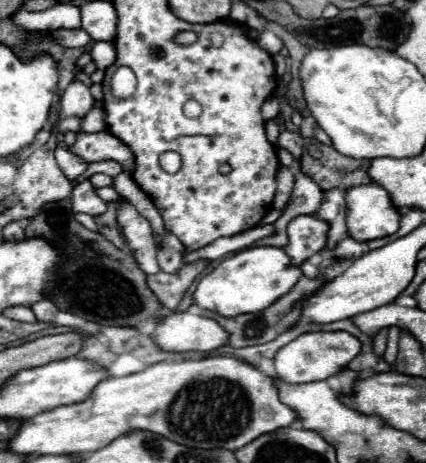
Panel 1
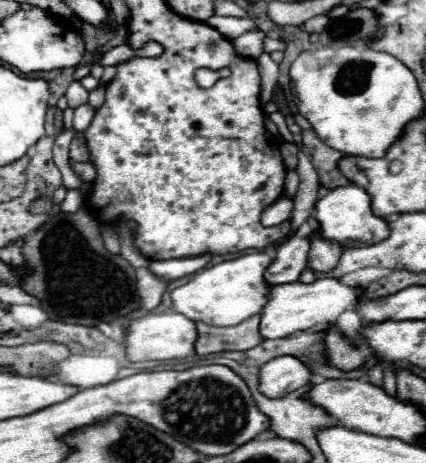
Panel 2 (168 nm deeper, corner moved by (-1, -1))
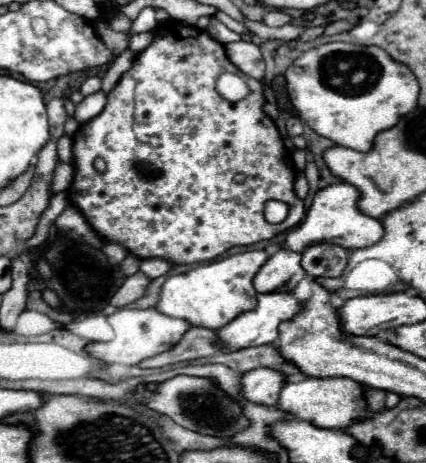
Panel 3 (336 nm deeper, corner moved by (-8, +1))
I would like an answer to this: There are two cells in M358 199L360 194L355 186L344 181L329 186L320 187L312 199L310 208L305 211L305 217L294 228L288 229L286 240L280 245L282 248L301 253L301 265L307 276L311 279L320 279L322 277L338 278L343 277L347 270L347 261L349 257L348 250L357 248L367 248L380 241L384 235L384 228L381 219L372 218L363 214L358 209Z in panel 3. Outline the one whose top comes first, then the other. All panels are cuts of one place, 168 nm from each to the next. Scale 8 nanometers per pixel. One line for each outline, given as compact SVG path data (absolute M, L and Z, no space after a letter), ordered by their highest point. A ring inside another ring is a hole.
M344 181L320 187L312 199L305 217L294 228L288 229L286 240L280 245L293 252L304 253L308 246L326 242L347 250L367 248L380 241L384 235L381 219L372 218L358 209L360 194L355 186Z
M334 244L308 246L301 255L302 268L311 279L343 277L347 270L348 250Z

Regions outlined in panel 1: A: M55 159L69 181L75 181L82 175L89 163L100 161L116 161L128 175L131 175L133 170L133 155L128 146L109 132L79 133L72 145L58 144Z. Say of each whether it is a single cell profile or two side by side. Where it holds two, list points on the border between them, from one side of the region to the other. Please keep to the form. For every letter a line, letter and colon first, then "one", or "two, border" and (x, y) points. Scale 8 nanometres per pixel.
A: two, border (67, 146), (71, 152), (79, 156), (87, 164)

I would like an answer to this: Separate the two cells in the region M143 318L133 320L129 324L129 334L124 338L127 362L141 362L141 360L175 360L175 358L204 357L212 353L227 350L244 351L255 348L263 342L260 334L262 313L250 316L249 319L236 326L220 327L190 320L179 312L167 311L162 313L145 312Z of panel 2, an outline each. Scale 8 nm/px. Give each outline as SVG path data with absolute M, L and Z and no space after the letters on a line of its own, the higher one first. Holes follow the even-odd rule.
M167 311L162 313L145 312L143 318L133 320L129 324L129 334L124 338L127 362L141 362L141 360L175 360L175 358L189 358L196 356L195 344L198 331L194 320L190 320L179 312Z
M262 313L250 316L249 319L236 326L220 327L196 322L198 337L195 344L196 356L221 353L227 350L244 351L255 348L263 342L260 334Z

